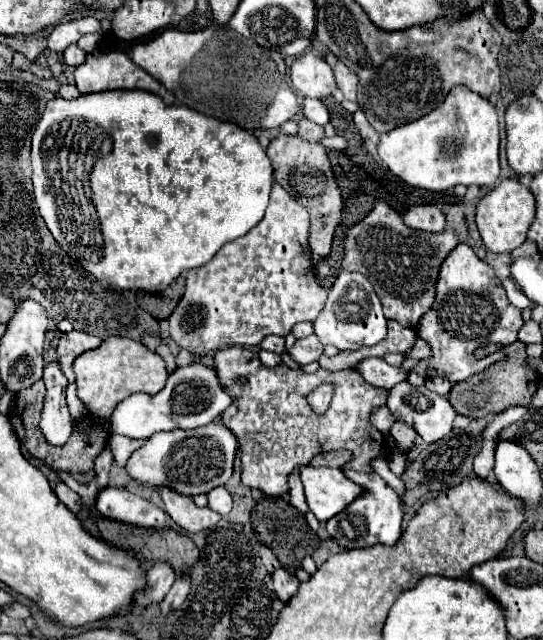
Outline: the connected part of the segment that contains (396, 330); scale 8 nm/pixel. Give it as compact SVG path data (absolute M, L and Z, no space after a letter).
M388 321L388 337L382 343L362 351L360 355L362 357L384 357L386 353L408 353L414 347L416 339L418 339L416 331L406 329L398 325L396 321Z

